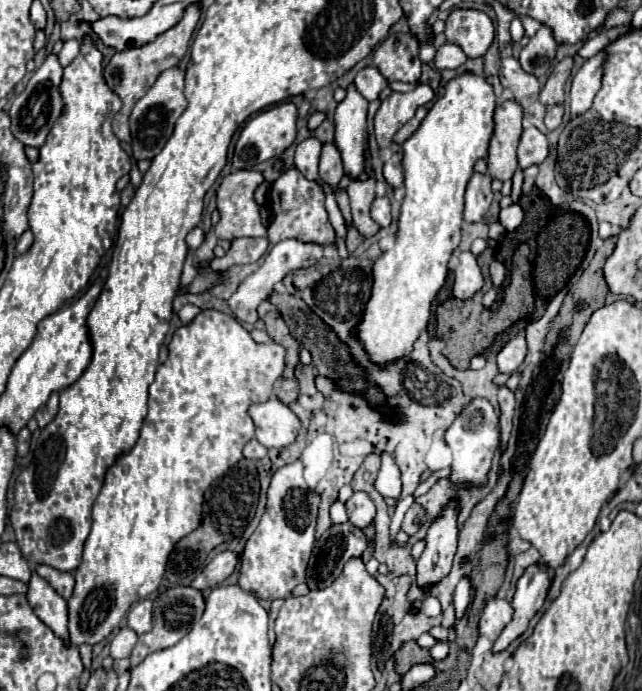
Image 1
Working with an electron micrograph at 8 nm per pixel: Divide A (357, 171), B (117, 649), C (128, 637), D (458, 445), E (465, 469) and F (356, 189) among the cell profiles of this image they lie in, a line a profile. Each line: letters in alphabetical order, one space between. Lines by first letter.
A
B C
D E
F

